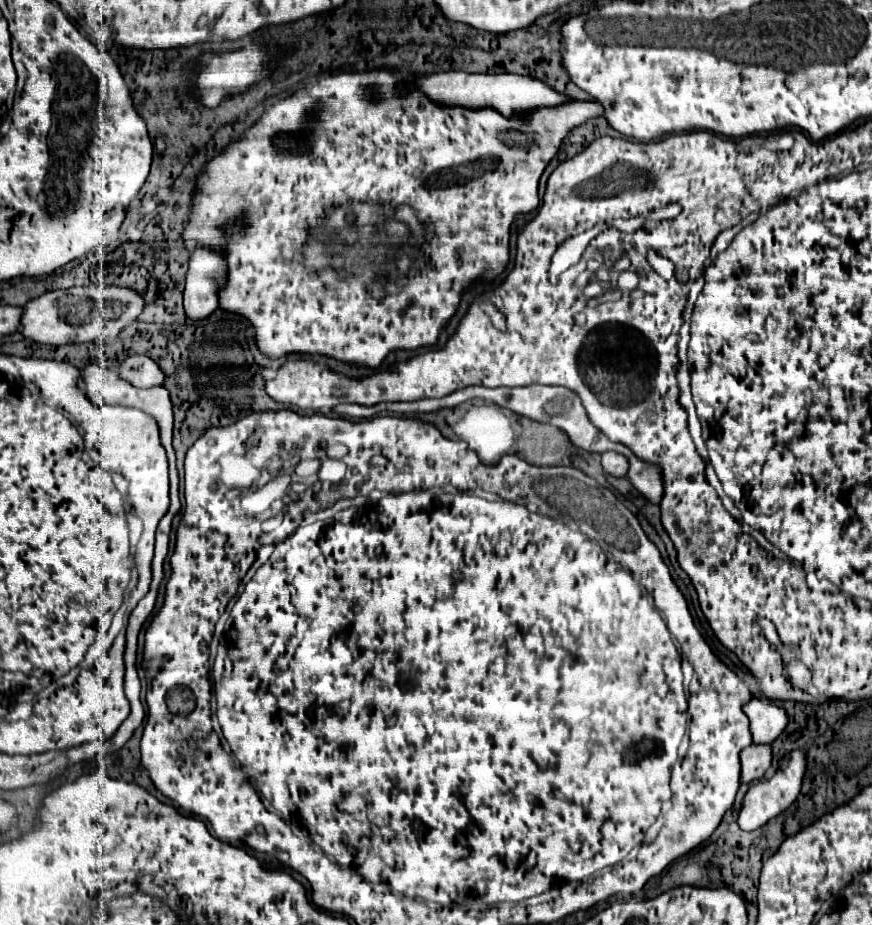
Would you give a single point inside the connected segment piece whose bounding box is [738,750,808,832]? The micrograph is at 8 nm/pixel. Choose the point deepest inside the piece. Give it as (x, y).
(766, 798)

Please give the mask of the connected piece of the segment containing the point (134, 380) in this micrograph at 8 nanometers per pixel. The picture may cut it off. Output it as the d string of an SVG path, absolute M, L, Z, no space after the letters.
M128 356L120 366L120 376L136 388L162 386L166 380L162 368L148 356Z

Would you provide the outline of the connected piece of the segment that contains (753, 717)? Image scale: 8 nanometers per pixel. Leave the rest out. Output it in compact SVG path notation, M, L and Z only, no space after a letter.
M752 698L746 704L744 714L750 718L754 744L772 744L788 724L786 710L768 698Z

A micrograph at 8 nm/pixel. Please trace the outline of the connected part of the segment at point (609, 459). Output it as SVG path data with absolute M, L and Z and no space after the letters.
M618 452L602 454L602 466L612 476L626 476L626 468L628 468L626 458L622 454L618 454Z

